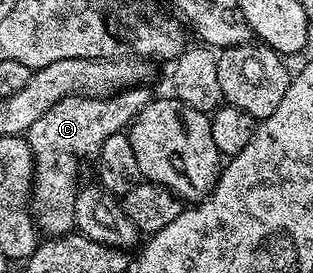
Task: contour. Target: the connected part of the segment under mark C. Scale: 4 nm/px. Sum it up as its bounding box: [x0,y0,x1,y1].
[27,85,154,236]

